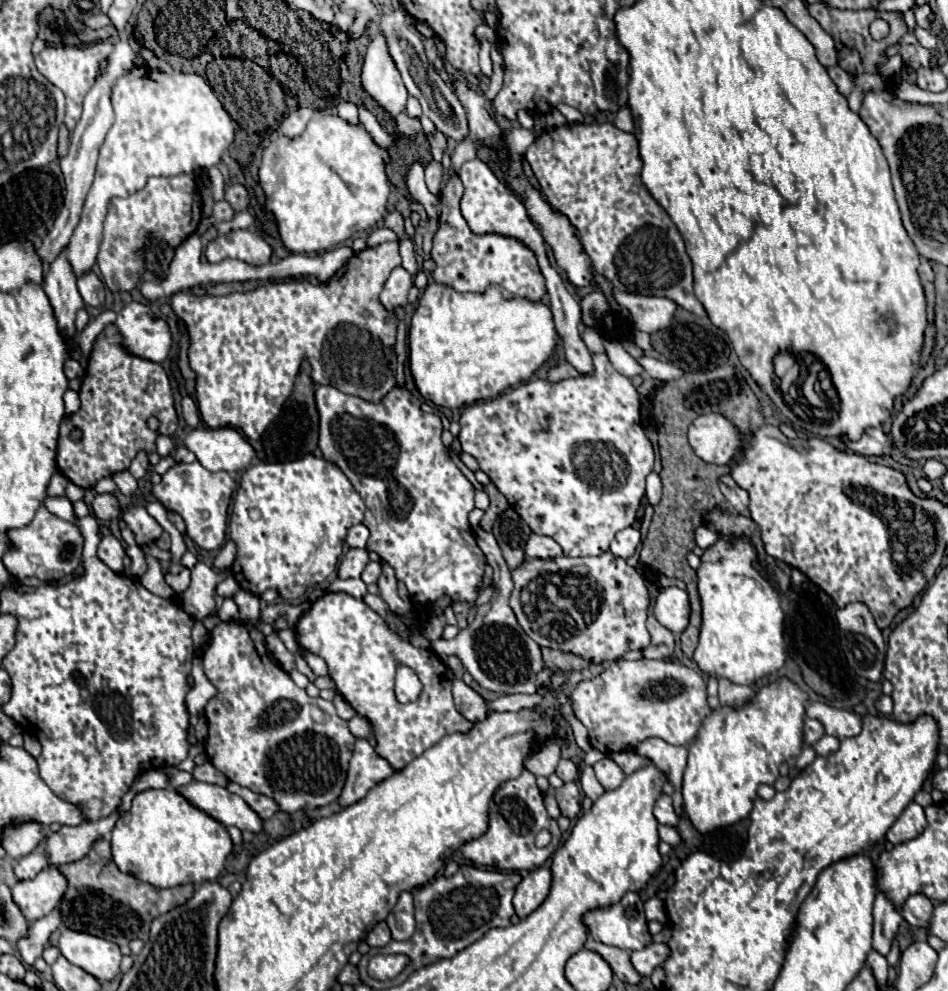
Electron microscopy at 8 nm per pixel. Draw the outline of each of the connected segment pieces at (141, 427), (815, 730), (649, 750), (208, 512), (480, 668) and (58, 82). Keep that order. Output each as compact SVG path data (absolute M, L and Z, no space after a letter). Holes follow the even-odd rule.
M108 324L94 340L92 352L88 356L86 376L80 386L80 410L72 416L66 416L60 424L56 466L72 484L84 490L94 488L100 478L128 470L130 462L140 450L146 454L156 452L156 438L160 434L172 436L176 428L178 414L166 370L158 362L130 354L122 344L116 324ZM150 416L160 420L160 428L156 432L146 426ZM72 428L82 430L80 442L70 438Z
M806 718L806 720L804 720L804 730L802 730L802 734L804 734L804 744L806 744L806 746L812 746L812 744L816 744L816 742L824 736L824 726L822 726L818 720Z
M648 738L642 744L636 746L638 754L648 756L654 766L664 772L668 776L668 780L674 786L674 810L678 814L678 818L682 816L682 794L680 794L680 786L682 786L682 772L686 768L686 756L688 756L688 746L672 746L660 738Z
M194 460L192 464L178 462L176 466L172 466L152 492L166 510L174 510L182 516L188 538L192 538L202 550L216 550L222 546L226 536L228 506L234 488L236 482L228 472L210 472L198 460Z
M480 526L474 528L474 538L484 552L488 564L494 568L494 596L488 604L478 606L476 618L472 624L468 624L464 630L460 630L452 640L450 640L450 656L458 656L464 668L470 672L470 676L486 690L496 692L496 694L514 694L514 692L524 692L524 694L534 694L536 692L536 674L544 668L542 652L540 646L524 634L520 628L508 598L512 592L512 572L506 566L500 546L494 538L492 532L482 530Z
M94 42L92 46L84 46L84 48L76 48L76 46L58 46L58 48L56 46L48 46L46 50L42 50L36 56L36 68L40 70L40 74L44 74L66 96L66 118L64 118L64 124L68 126L68 130L72 130L76 126L76 122L80 120L82 100L88 94L88 90L92 88L92 82L96 80L100 60L106 58L110 52L112 52L112 44L110 42Z

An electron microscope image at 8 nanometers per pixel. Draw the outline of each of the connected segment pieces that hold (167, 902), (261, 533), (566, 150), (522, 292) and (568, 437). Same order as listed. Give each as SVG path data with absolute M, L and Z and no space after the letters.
M100 838L100 842L96 842L96 846L92 846L92 850L82 860L62 866L60 872L68 880L68 890L60 904L62 922L66 922L72 930L90 932L94 936L116 942L118 946L128 944L132 938L146 942L152 920L160 914L166 914L174 906L184 904L194 892L192 884L160 890L152 884L140 882L130 874L120 872L112 862L110 842L104 838Z
M308 454L308 458L298 458L296 462L254 464L242 474L240 486L234 496L234 508L228 524L230 538L238 546L238 556L231 567L234 578L242 588L258 596L272 588L286 602L298 600L310 586L322 584L336 570L346 532L350 526L362 522L366 510L362 498L348 482L344 472L336 464L314 454Z
M566 124L550 132L546 130L540 138L536 138L526 152L526 160L532 166L548 202L556 210L564 212L578 228L584 250L592 258L596 272L602 274L616 290L664 296L698 316L706 316L692 290L692 262L684 250L682 236L668 212L652 198L640 180L642 158L634 134L622 132L614 124Z
M450 176L440 192L442 214L432 248L432 258L436 262L432 278L440 284L456 288L458 292L484 292L490 284L500 284L514 296L538 302L546 294L546 286L534 252L514 238L504 238L500 234L472 234L460 214L462 192L464 188L458 176Z
M594 354L592 358L594 358L594 374L590 374L590 376L568 378L568 380L562 380L558 384L550 384L544 380L532 378L528 382L518 384L518 388L504 392L496 400L468 406L460 416L462 430L460 430L458 438L462 444L462 452L466 452L478 460L480 470L490 476L492 484L506 496L508 504L522 516L522 520L532 528L534 534L544 534L544 536L554 538L562 546L564 554L572 556L572 558L604 554L608 550L612 538L616 536L616 532L634 524L636 510L638 510L640 500L644 496L644 480L652 472L652 466L654 466L654 450L652 450L652 444L646 438L642 424L640 424L640 398L638 398L636 388L632 386L632 380L622 376L620 372L616 372L612 368L612 364L608 362L606 354Z

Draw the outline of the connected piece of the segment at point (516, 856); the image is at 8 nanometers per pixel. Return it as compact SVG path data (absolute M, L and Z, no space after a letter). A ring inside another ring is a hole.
M524 770L518 778L504 782L492 802L490 802L490 826L488 832L472 842L466 842L460 850L464 858L472 860L478 866L488 866L496 870L506 870L506 872L520 872L520 870L532 870L542 866L558 848L560 844L560 830L558 822L548 816L544 808L542 794L536 786L536 778L532 772ZM540 830L550 830L552 832L552 844L546 848L536 848L534 838Z

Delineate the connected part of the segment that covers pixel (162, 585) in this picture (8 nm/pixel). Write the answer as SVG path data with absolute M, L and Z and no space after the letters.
M156 558L150 560L148 570L146 570L146 574L140 578L140 582L142 582L142 586L148 588L152 594L158 594L158 596L162 596L162 598L174 598L174 590L166 584L164 574L162 574L162 566L160 566L160 562L158 562Z

